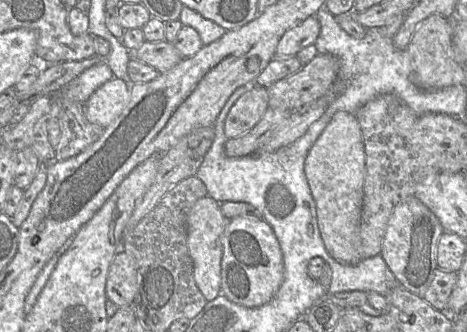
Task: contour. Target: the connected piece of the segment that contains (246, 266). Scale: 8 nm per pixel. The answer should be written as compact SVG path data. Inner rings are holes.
M232 218L227 221L222 245L221 294L248 308L270 302L284 279L283 254L272 227L263 218Z

